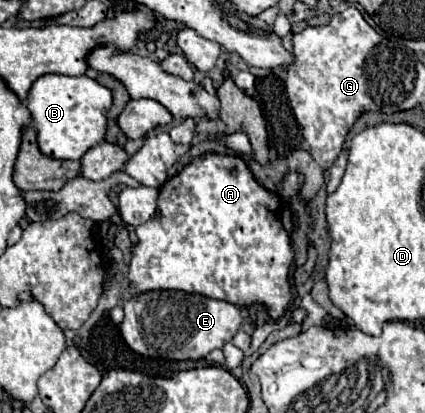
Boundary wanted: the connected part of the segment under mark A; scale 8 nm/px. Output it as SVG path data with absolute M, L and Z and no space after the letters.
M207 153L193 159L179 175L169 179L157 201L157 217L137 227L139 243L133 249L129 263L129 295L151 289L179 289L187 293L201 293L211 299L223 299L241 307L263 303L271 319L279 319L293 299L289 283L289 267L295 259L291 245L293 215L279 195L261 187L245 161L231 155Z

